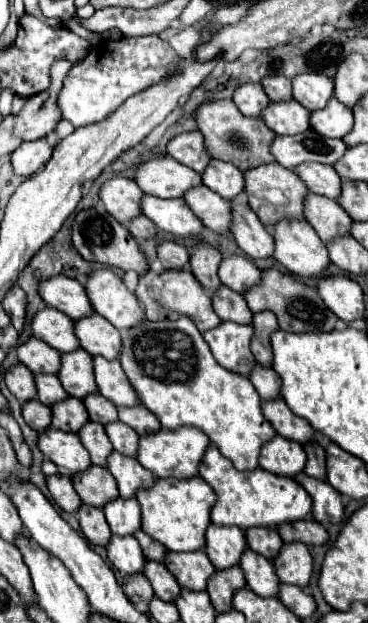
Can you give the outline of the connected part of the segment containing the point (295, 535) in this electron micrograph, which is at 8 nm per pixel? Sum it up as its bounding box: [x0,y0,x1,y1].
[276,519,328,545]

